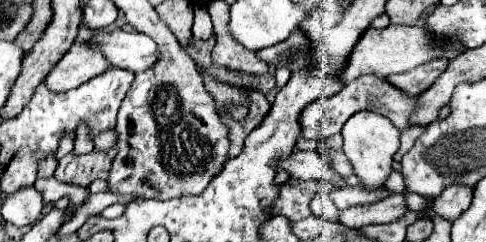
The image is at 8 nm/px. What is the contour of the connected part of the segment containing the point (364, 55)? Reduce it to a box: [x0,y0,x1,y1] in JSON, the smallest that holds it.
[343,26,463,82]

